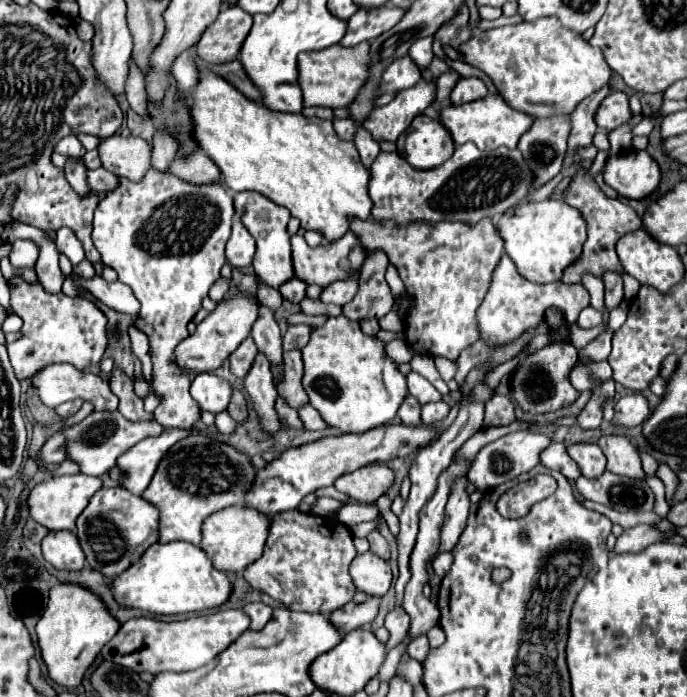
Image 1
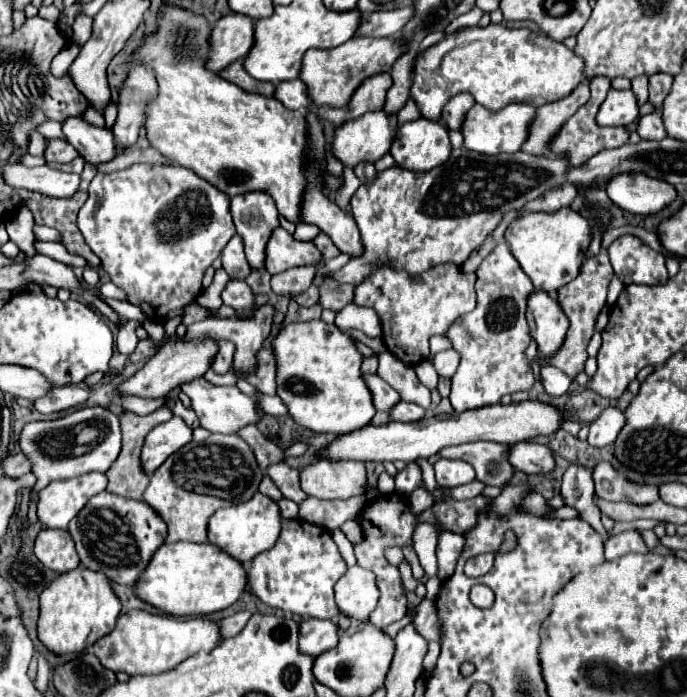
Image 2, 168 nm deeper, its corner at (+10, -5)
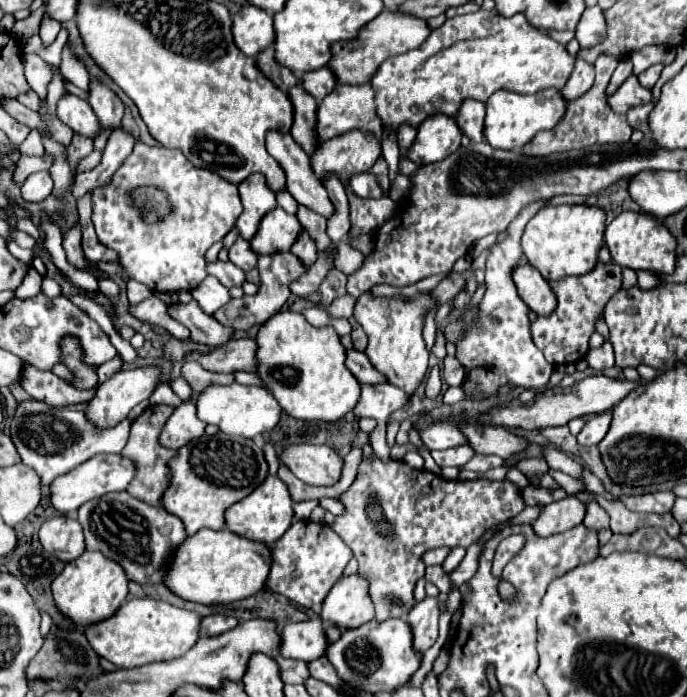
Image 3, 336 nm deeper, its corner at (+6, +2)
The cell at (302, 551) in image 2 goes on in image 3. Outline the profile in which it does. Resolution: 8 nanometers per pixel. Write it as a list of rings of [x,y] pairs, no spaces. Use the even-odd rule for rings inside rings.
[[[308,519],[294,521],[284,537],[270,547],[270,551],[272,563],[266,587],[308,609],[318,607],[326,599],[328,591],[342,577],[348,561],[352,559],[352,549],[332,531],[328,523],[314,523]]]

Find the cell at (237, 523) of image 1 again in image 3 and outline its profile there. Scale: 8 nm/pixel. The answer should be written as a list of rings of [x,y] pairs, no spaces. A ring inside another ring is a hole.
[[[268,475],[266,481],[258,485],[248,497],[244,497],[242,501],[226,509],[226,529],[228,531],[240,537],[264,543],[264,545],[272,545],[274,541],[278,541],[288,531],[292,521],[294,521],[294,511],[292,511],[292,499],[290,499],[288,487],[274,475]]]

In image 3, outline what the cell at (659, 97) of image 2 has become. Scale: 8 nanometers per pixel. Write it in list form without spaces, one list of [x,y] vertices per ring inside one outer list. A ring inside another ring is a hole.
[[[658,63],[658,65],[652,65],[652,67],[650,67],[650,69],[646,69],[642,75],[638,75],[640,83],[642,83],[646,89],[652,89],[652,87],[656,85],[656,81],[660,79],[660,73],[662,73],[662,69],[664,69],[664,65],[662,65],[662,63]]]

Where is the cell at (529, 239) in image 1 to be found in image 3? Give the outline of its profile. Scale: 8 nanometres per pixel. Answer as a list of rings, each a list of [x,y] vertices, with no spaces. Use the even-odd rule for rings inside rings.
[[[550,205],[540,209],[526,225],[522,235],[522,249],[528,263],[540,271],[546,281],[562,279],[568,275],[588,273],[602,247],[602,235],[606,227],[606,213],[600,207],[590,205]]]

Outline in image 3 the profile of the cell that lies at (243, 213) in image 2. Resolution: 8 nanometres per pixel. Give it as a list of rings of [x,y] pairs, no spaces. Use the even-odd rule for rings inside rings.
[[[254,173],[254,177],[242,181],[242,185],[238,185],[238,193],[242,199],[244,211],[238,217],[236,227],[246,241],[252,241],[254,235],[258,233],[258,227],[264,215],[270,213],[274,207],[278,207],[276,195],[274,191],[268,189],[266,179],[260,173]]]

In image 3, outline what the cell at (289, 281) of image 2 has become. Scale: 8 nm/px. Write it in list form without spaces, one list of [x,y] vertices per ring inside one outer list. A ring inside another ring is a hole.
[[[304,231],[302,237],[298,237],[298,241],[294,243],[294,249],[292,253],[302,261],[304,267],[312,267],[318,259],[318,253],[316,253],[316,243],[308,237],[308,233]]]

